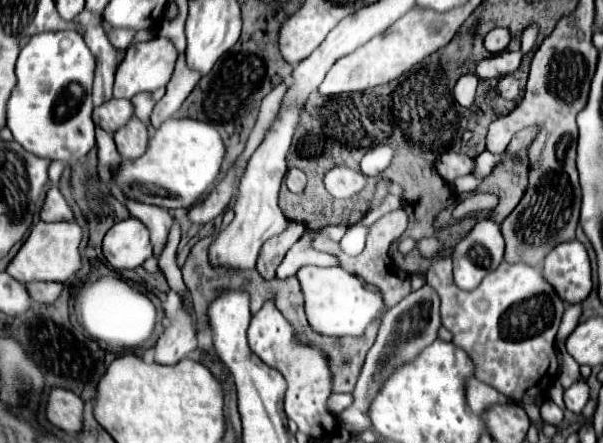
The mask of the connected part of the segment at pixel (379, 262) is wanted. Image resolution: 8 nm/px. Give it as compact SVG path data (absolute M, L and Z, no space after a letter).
M398 209L398 211L392 211L392 213L384 215L380 221L376 221L376 223L372 225L372 229L370 229L370 235L368 235L368 241L366 241L364 251L362 251L360 255L356 255L356 257L344 255L344 253L340 251L340 245L334 243L332 239L328 239L326 235L318 235L318 237L312 241L312 245L319 251L338 255L340 261L342 261L342 267L344 267L344 269L358 273L366 283L374 283L374 285L378 285L380 291L382 291L382 295L386 297L386 307L392 307L392 305L400 303L400 301L410 293L410 275L406 275L404 271L396 269L396 267L392 265L390 257L388 257L388 247L398 240L406 231L408 226L408 216L406 215L407 214L403 209Z

